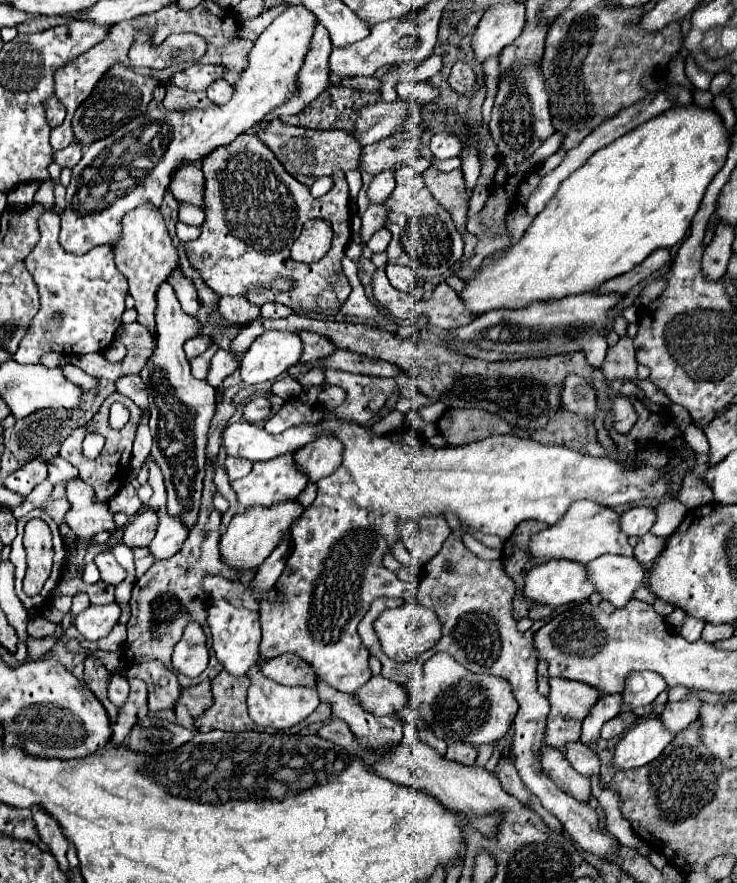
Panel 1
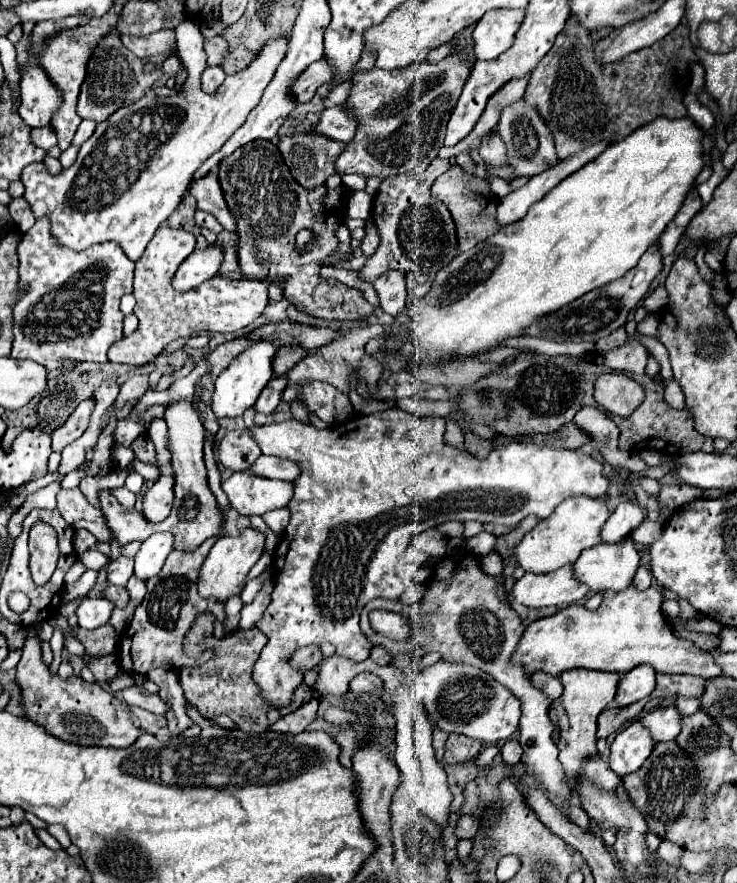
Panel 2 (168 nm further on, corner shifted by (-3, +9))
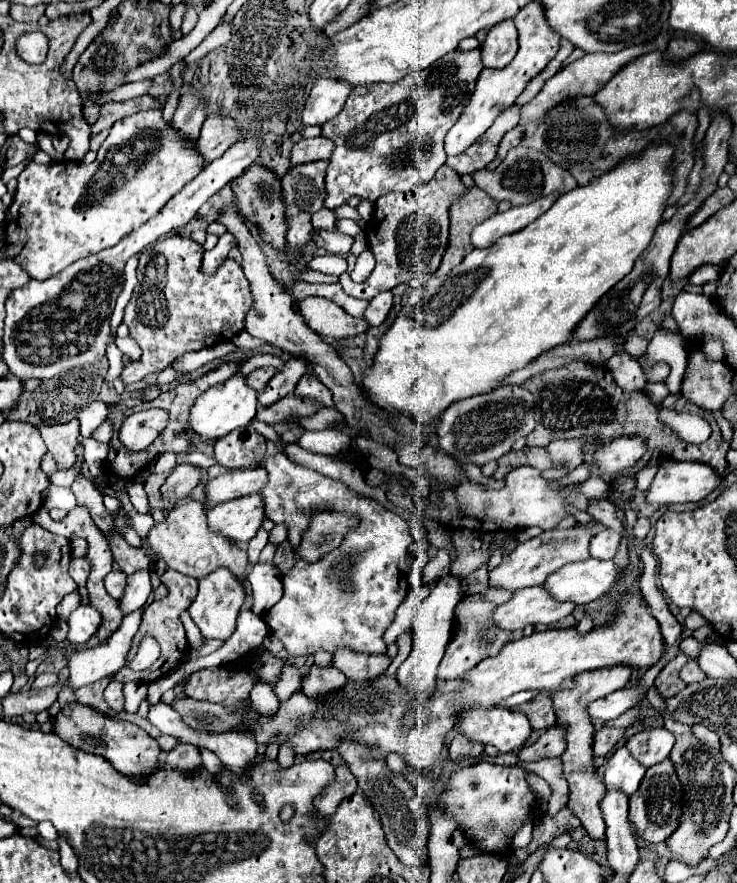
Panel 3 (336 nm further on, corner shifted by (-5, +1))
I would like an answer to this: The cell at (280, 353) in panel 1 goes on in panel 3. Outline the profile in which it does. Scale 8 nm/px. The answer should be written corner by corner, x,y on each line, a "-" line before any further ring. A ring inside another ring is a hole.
238,373
226,379
224,383
210,387
196,399
190,415
190,427
194,433
200,435
200,439
220,439
230,431
248,425
256,415
256,403
258,403
258,391
248,385
248,377
244,373

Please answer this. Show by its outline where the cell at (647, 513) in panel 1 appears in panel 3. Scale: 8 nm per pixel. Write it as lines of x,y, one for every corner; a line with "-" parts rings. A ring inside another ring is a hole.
602,529
594,535
592,545
590,545
590,557
596,559
614,559
616,549
620,547
622,535
612,531
612,529

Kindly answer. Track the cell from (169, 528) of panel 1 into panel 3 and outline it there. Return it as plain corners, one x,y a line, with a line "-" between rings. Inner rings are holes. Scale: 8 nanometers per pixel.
138,569
138,571
130,573
126,593
120,599
122,613
128,615
128,613
140,609
148,601
150,591
152,591
152,583
150,583
150,573
146,569

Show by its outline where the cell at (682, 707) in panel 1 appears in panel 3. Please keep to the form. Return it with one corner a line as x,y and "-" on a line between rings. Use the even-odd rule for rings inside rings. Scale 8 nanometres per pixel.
664,727
644,729
636,735
632,735
628,739
626,747
632,751
632,755
644,767
650,767
650,765
656,765
670,755
670,749
674,747
674,733
670,733

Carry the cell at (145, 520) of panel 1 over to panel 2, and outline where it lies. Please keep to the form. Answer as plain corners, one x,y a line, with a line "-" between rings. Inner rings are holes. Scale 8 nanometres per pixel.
162,473
160,479
152,485
152,489
144,495
144,517
152,523
164,521
166,515
170,515
174,501
174,475

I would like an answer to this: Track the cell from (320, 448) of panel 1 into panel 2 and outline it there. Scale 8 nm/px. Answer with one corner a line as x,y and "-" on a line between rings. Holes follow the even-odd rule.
260,455
258,461
254,461
254,465
250,465
248,473
250,473
250,475
256,475
256,477
266,477
266,479
292,481
294,477
298,477
300,469
298,469
292,461

